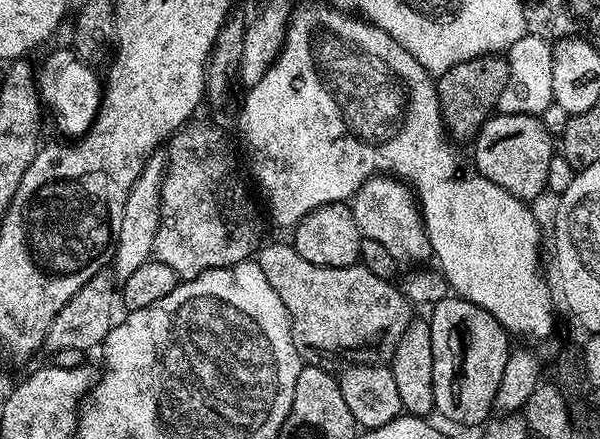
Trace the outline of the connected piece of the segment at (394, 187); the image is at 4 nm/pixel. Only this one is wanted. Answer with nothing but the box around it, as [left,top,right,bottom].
[349,175,432,265]

